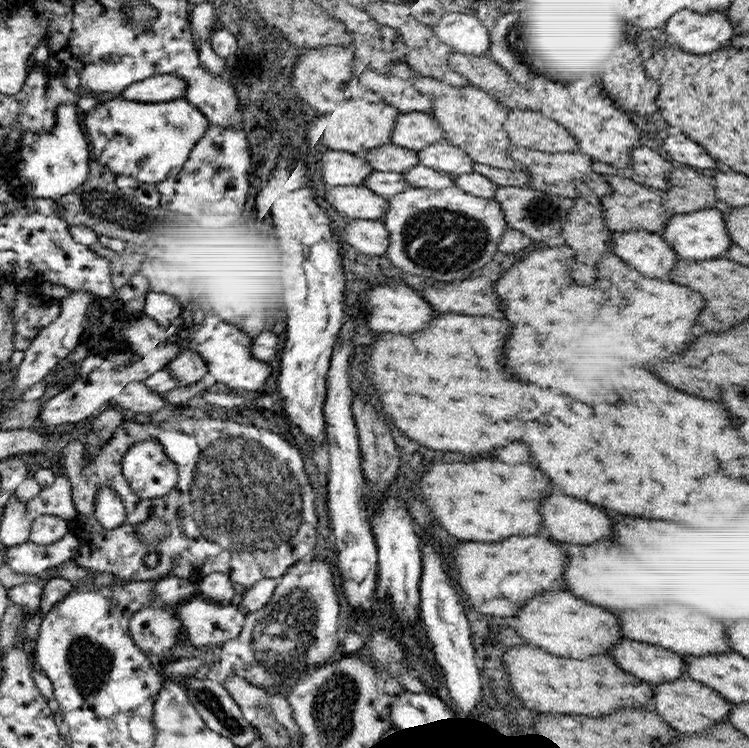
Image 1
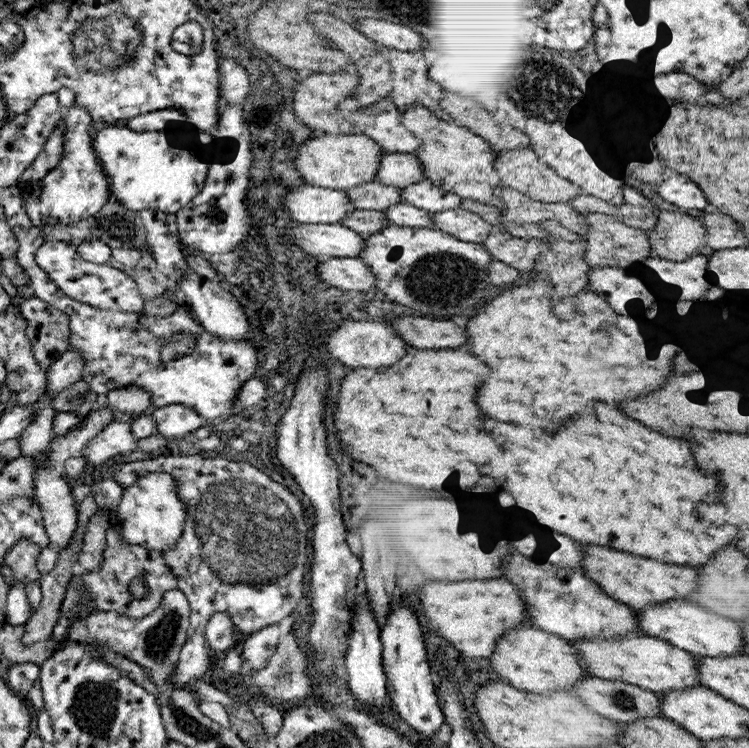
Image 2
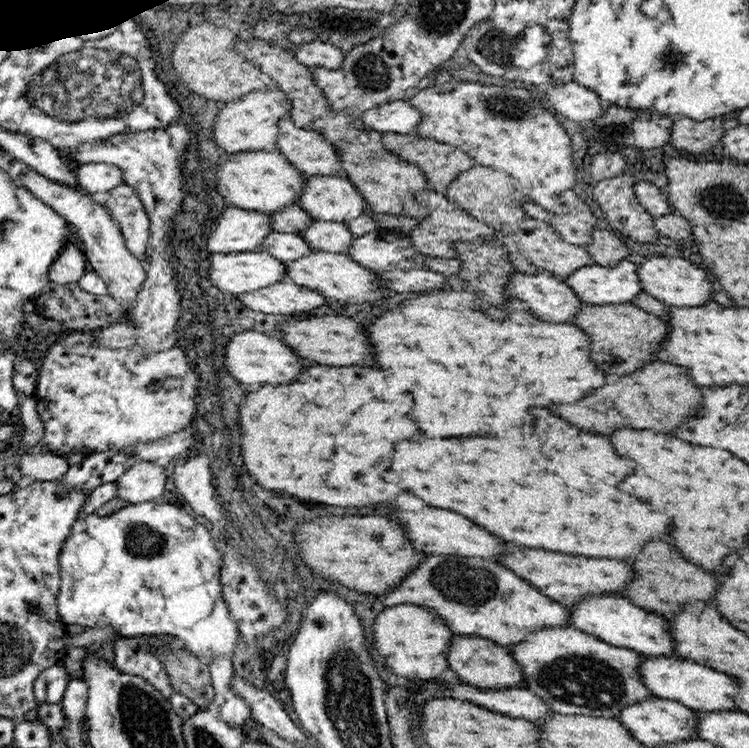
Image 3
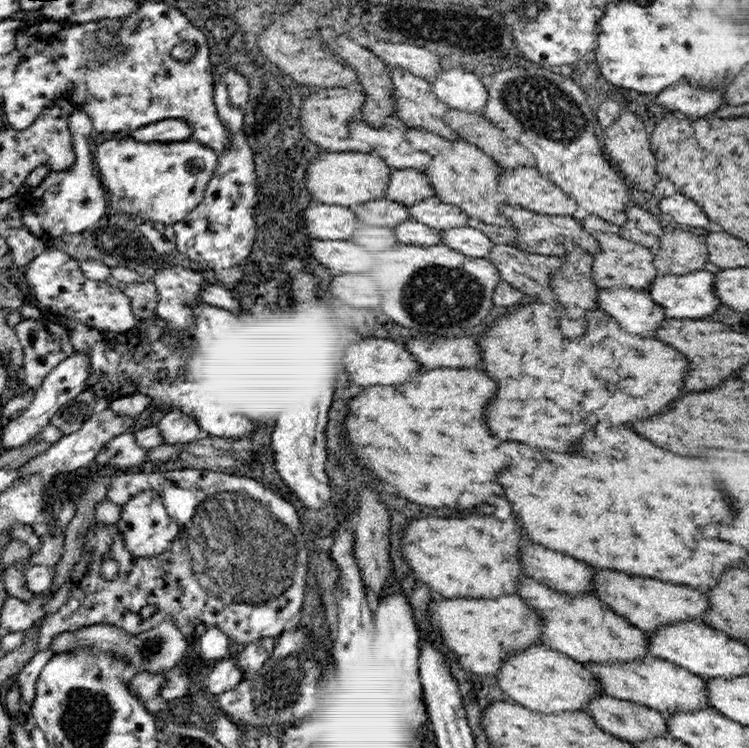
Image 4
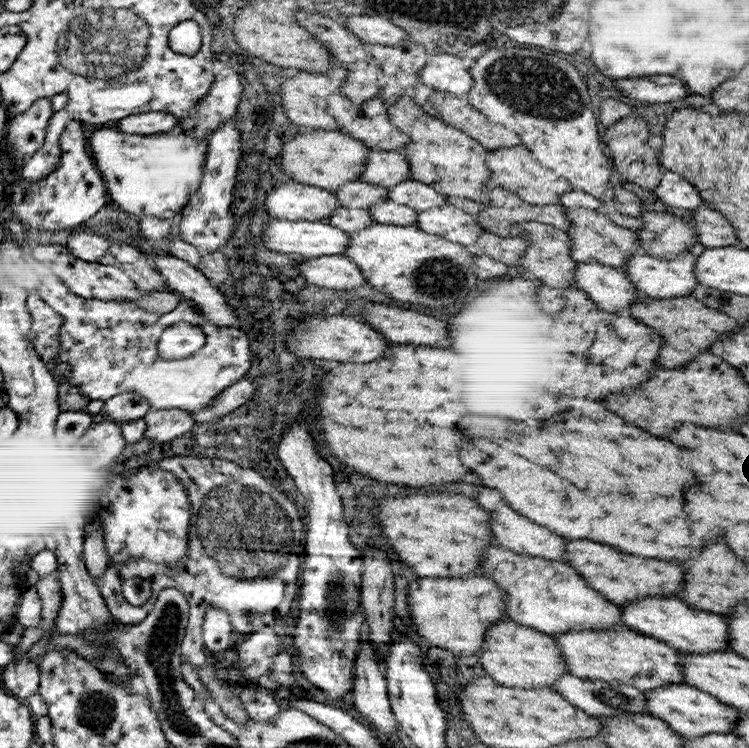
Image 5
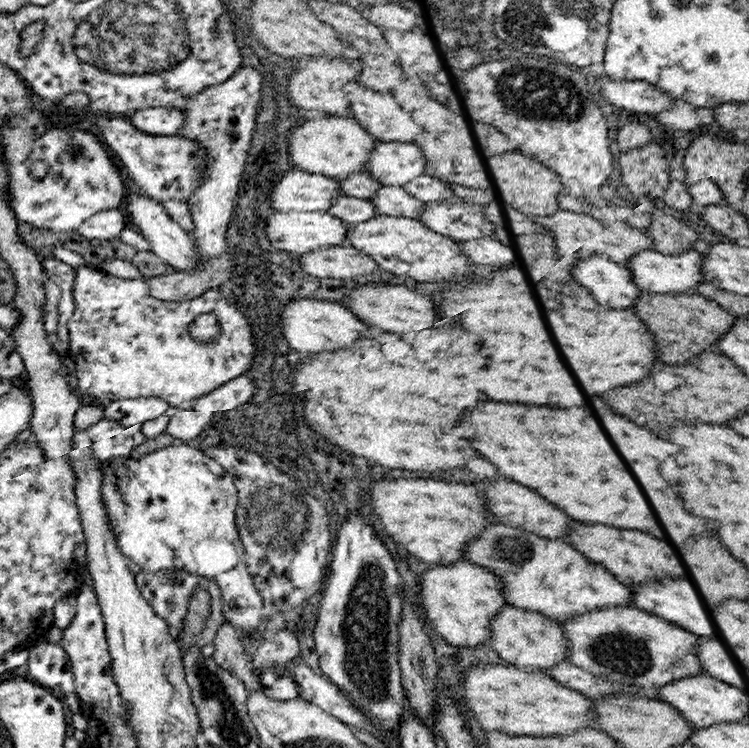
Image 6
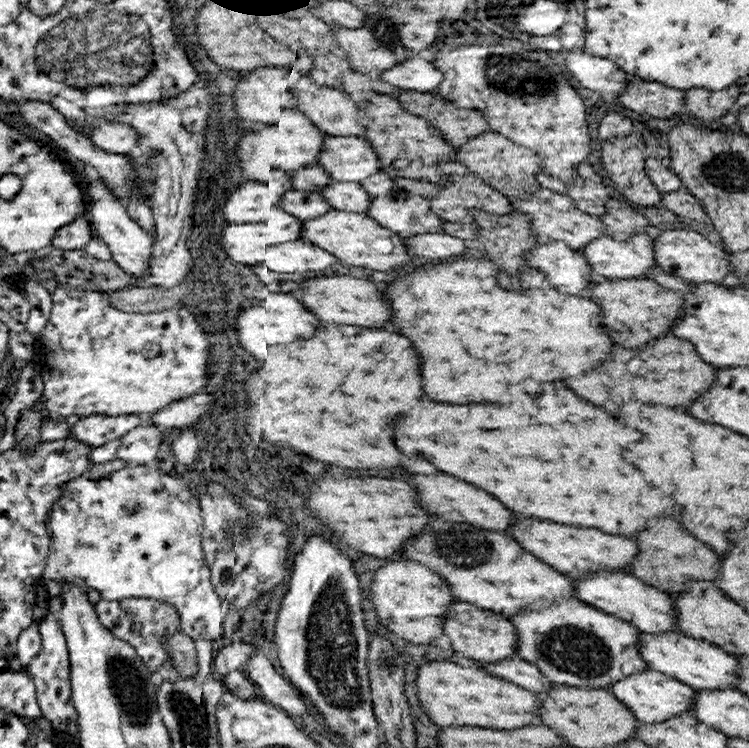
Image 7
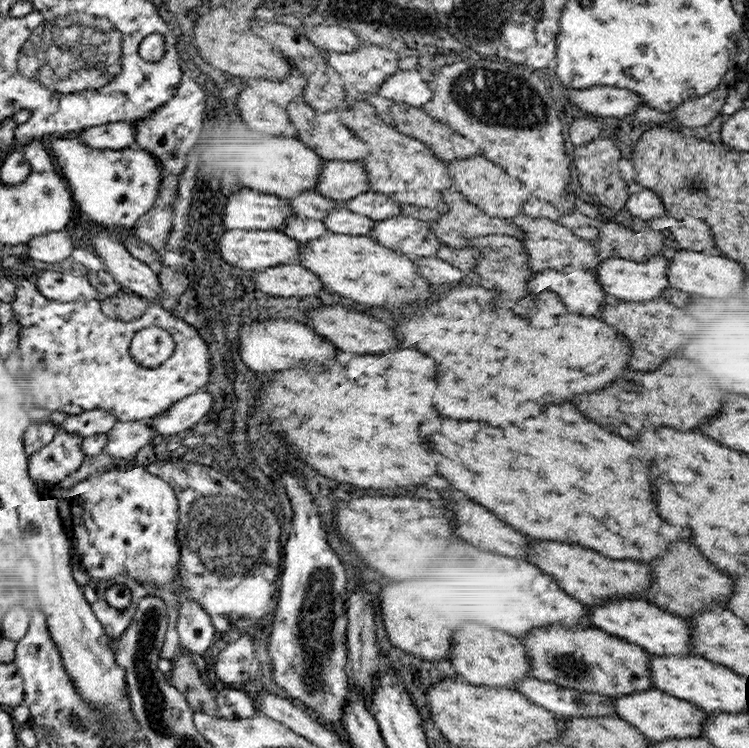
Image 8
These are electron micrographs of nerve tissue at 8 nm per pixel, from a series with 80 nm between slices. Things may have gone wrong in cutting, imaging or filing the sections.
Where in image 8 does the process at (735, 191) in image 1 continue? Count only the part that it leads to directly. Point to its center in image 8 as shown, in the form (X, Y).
(692, 232)

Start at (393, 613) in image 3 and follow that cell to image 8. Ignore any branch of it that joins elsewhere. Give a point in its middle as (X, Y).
(421, 615)

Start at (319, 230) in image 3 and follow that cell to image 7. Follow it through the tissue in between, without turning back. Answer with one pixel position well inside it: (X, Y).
(345, 196)

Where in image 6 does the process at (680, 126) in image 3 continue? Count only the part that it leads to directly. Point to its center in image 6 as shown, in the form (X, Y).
(731, 116)

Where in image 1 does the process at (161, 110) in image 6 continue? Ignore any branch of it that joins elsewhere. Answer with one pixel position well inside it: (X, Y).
(167, 87)

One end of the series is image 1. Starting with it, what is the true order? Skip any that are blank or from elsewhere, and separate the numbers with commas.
1, 4, 2, 5, 8, 6, 7, 3

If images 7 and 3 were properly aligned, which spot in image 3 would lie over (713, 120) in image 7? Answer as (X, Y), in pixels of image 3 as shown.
(706, 146)

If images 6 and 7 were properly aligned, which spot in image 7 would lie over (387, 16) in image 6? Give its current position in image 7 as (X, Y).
(346, 14)

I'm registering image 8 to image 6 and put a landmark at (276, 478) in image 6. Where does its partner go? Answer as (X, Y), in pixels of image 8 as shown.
(222, 493)

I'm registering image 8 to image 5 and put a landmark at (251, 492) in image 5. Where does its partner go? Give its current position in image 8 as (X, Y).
(235, 496)

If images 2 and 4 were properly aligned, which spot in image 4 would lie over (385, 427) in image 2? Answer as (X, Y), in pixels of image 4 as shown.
(379, 442)

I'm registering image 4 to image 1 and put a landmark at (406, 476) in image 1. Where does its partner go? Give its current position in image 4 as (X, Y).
(404, 533)

